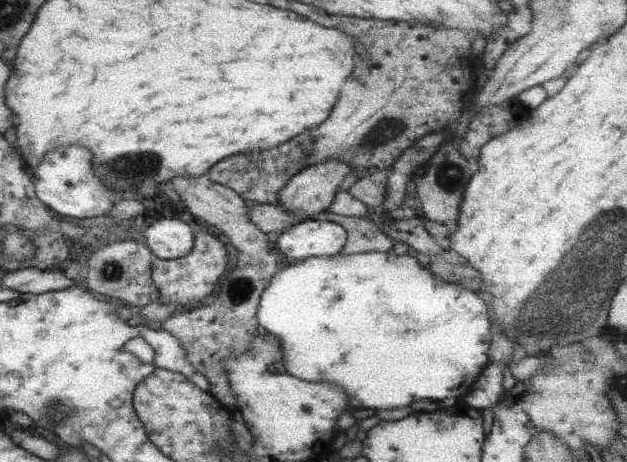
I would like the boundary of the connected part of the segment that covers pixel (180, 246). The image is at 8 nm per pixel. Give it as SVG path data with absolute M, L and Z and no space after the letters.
M159 218L144 231L145 246L151 255L162 260L183 257L193 247L193 232L189 225L176 218Z

